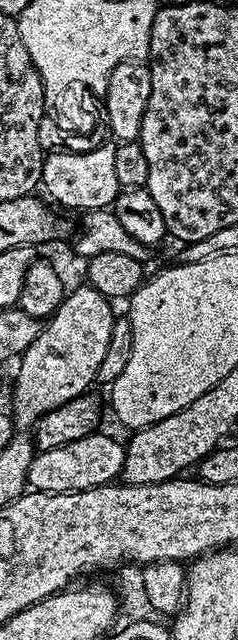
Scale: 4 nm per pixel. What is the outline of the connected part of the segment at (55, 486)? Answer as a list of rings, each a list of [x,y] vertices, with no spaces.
[[[85,436],[76,442],[56,446],[56,450],[38,452],[30,464],[29,487],[35,492],[79,492],[113,484],[122,475],[126,457],[123,441],[110,436]]]

